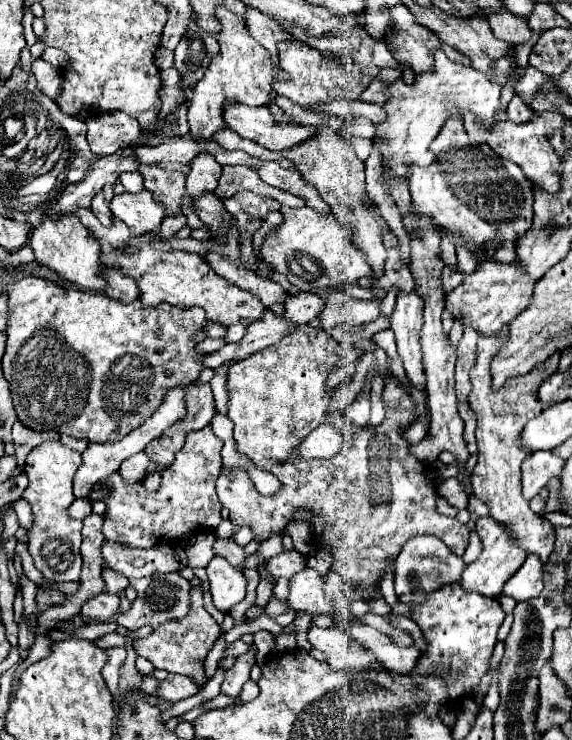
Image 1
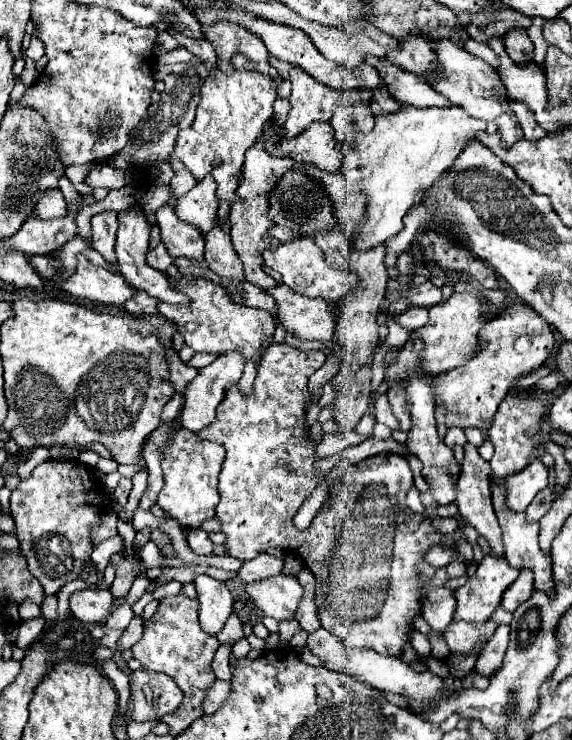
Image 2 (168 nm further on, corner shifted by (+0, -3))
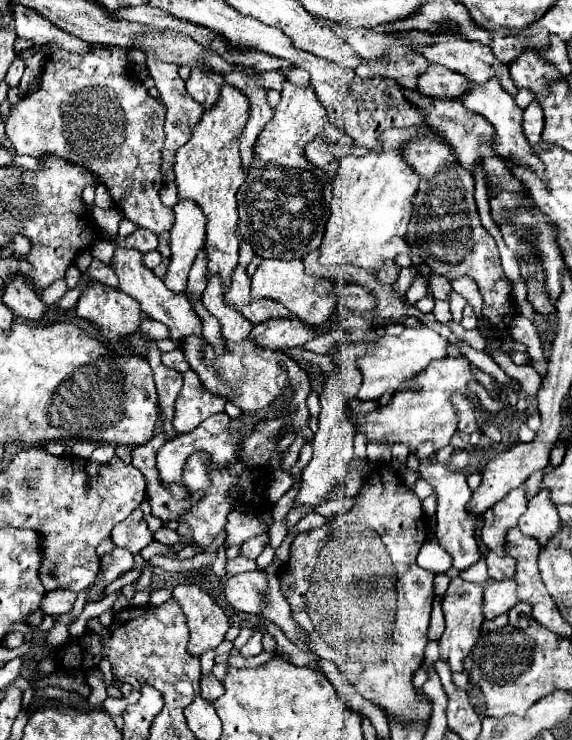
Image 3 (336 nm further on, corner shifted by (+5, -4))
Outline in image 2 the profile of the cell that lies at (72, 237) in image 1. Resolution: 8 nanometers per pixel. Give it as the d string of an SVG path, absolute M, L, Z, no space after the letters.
M79 256L77 272L63 282L57 282L59 288L73 294L75 298L87 298L99 304L123 306L129 298L133 298L135 290L125 282L123 276L111 274L105 268L93 266L87 258Z

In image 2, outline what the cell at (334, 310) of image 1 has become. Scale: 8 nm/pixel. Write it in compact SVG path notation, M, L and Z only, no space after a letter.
M285 284L267 292L277 302L277 320L287 334L301 340L315 340L329 344L335 330L333 306L325 300L311 300L297 296L285 288Z

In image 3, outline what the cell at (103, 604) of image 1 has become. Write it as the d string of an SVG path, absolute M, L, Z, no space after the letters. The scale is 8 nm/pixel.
M56 589L56 591L44 595L40 609L46 615L64 615L64 613L72 611L74 601L76 601L76 593L64 593L64 589Z

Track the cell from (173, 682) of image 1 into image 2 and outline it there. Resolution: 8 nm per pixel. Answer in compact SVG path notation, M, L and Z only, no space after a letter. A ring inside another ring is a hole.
M147 668L133 670L129 674L129 686L133 698L131 720L135 722L159 720L161 716L173 712L183 700L183 692L169 676L149 672ZM143 690L147 694L143 694Z

